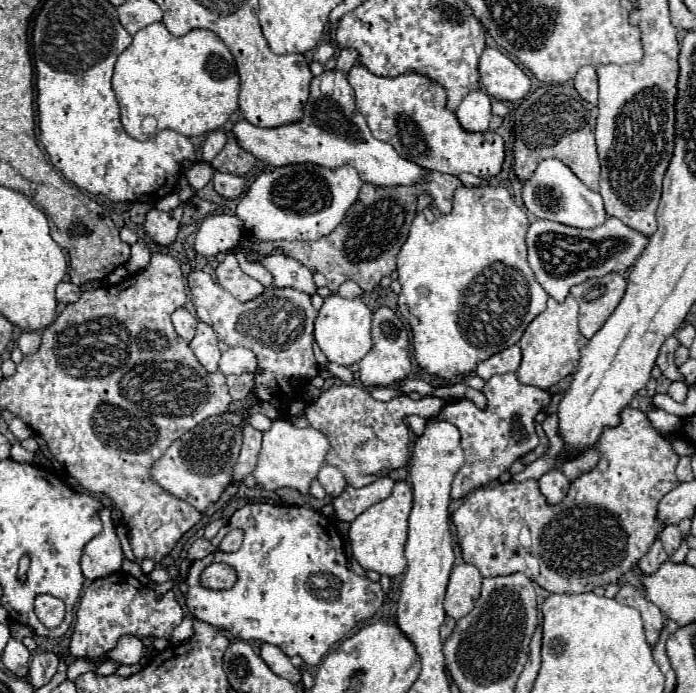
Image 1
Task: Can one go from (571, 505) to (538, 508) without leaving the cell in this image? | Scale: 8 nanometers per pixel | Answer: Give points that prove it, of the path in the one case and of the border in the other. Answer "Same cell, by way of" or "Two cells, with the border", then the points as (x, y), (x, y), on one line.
Same cell, by way of (555, 513)

